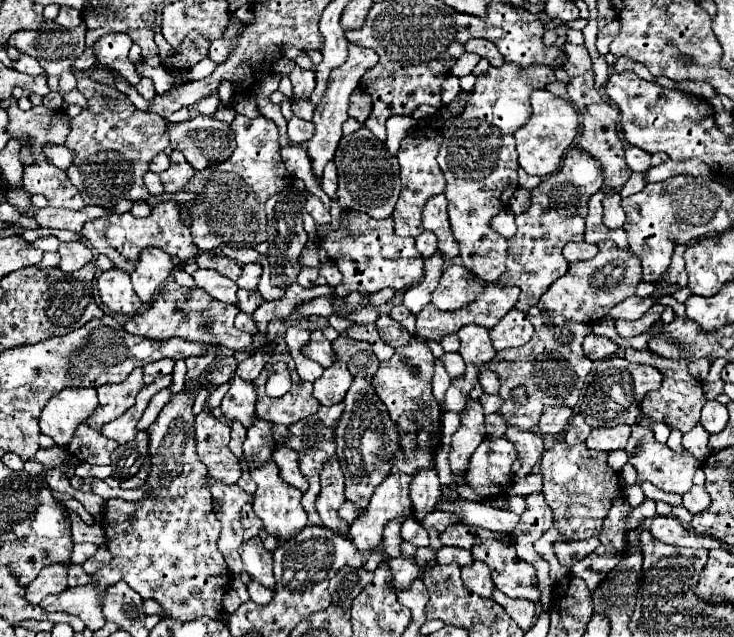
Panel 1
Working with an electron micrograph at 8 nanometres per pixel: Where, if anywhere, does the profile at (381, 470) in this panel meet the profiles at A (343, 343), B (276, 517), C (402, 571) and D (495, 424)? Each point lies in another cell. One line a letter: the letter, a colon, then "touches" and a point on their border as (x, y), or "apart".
A: touches (362, 375)
B: apart
C: apart
D: apart

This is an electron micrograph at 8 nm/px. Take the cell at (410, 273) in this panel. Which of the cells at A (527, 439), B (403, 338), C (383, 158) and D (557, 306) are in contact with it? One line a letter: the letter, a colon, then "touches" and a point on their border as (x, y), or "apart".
A: apart
B: apart
C: touches (367, 213)
D: apart

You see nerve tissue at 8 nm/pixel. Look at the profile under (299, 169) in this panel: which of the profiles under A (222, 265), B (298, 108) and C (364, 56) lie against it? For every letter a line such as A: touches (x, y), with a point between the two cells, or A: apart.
A: apart
B: apart
C: touches (311, 161)

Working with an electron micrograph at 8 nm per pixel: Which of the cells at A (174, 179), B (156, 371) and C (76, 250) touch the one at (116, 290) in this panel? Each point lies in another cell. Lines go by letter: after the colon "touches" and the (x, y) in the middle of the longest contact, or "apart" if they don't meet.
A: apart
B: apart
C: apart

